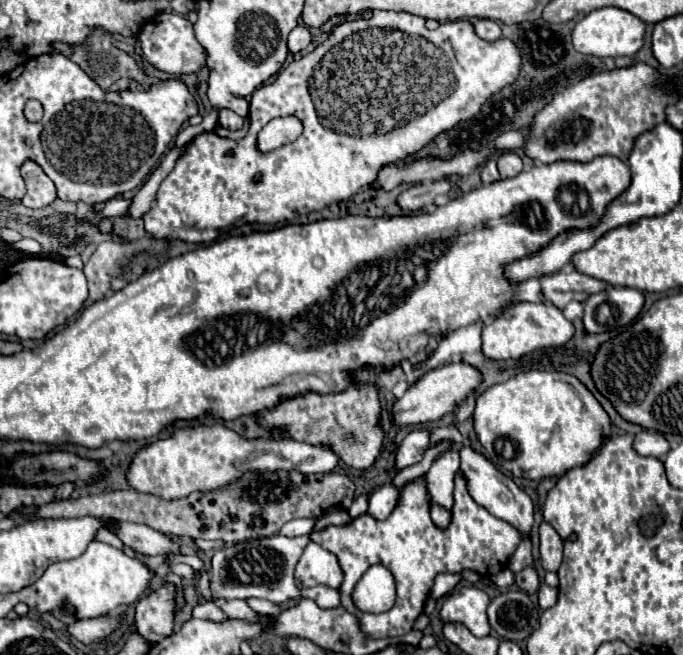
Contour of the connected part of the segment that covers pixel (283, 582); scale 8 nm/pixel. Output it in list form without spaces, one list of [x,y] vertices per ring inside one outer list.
[[[274,534],[260,540],[248,540],[234,546],[226,546],[222,550],[216,550],[210,564],[210,590],[214,598],[264,598],[274,604],[284,604],[288,600],[306,596],[314,600],[320,608],[336,608],[340,606],[340,594],[334,588],[318,586],[318,588],[298,588],[294,578],[296,562],[302,556],[302,550],[308,546],[310,536],[298,536],[298,538],[286,538],[282,534]]]

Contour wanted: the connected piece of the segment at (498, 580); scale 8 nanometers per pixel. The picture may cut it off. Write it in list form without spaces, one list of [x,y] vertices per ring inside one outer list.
[[[504,568],[500,574],[490,576],[490,578],[492,578],[492,582],[494,582],[500,590],[508,590],[508,588],[514,586],[514,572],[512,572],[510,568]]]

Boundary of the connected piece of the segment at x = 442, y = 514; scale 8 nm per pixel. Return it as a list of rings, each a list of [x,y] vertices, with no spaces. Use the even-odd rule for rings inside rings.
[[[432,504],[430,508],[430,516],[432,516],[432,522],[438,526],[438,528],[446,528],[450,524],[450,512],[438,504]]]

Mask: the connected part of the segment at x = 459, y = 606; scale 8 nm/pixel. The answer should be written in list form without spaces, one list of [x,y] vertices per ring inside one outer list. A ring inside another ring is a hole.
[[[478,586],[456,588],[442,606],[440,618],[446,622],[462,622],[474,636],[488,636],[490,622],[486,616],[488,594]]]

